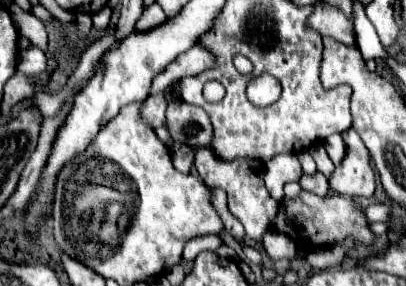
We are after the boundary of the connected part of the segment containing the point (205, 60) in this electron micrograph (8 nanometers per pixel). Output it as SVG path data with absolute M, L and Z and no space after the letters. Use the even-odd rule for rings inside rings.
M194 46L192 50L186 50L184 54L178 54L174 58L174 62L170 66L166 66L162 70L162 74L158 74L154 80L152 80L152 86L150 86L150 96L154 94L162 94L172 82L180 80L180 78L186 78L186 76L196 76L200 74L202 70L210 68L214 64L210 52L206 52L204 48L200 46Z

